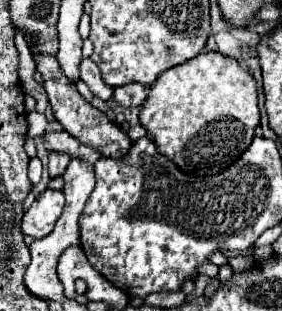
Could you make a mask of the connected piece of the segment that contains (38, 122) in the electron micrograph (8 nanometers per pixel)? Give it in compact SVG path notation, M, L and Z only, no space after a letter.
M30 111L26 117L28 117L28 137L40 137L46 131L46 125L48 125L44 113Z

